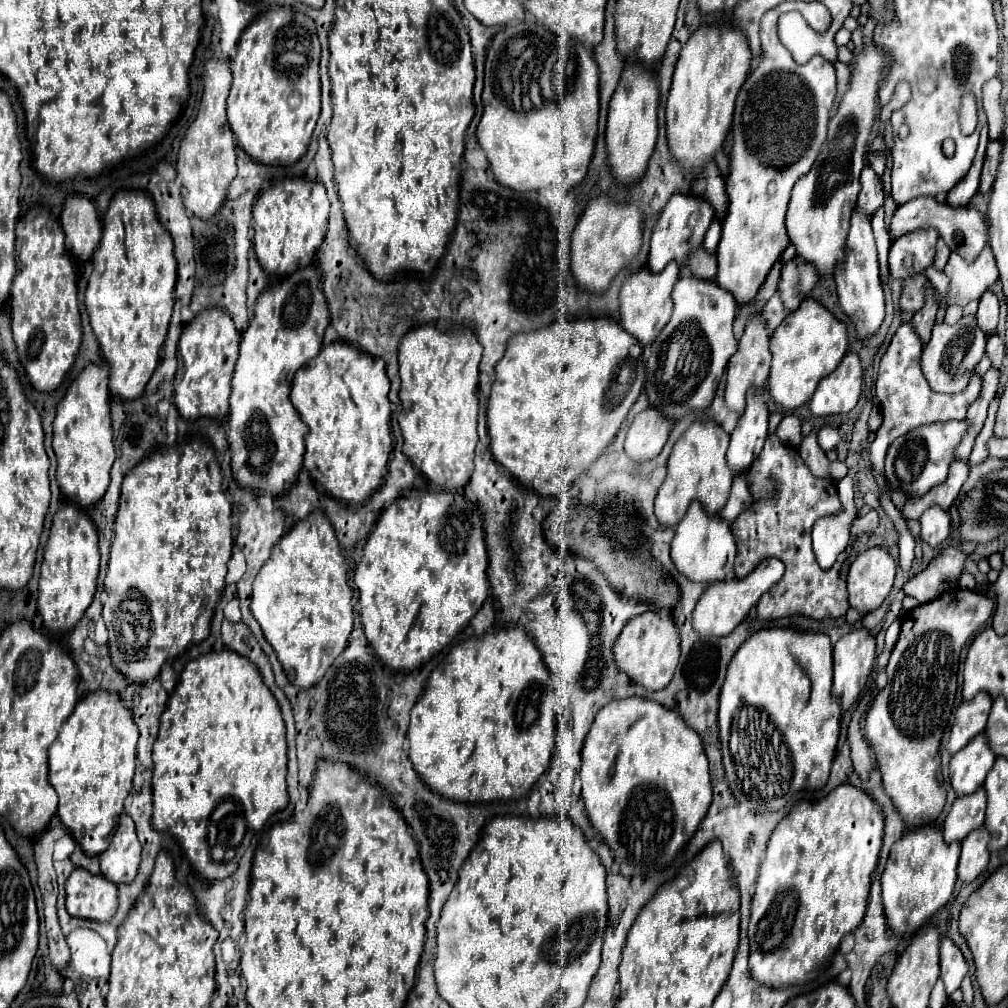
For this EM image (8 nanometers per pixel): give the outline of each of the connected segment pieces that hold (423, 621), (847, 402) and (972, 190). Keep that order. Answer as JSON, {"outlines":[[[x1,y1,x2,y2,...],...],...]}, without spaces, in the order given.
{"outlines":[[[410,489,404,497,400,497,396,503,390,505,388,511,382,513,382,517,376,521,374,529,370,531,366,545,362,549,362,559,356,565,354,571,354,585,360,591,358,603,360,603,360,615,362,615,362,629,366,633,366,639,370,643,370,647,374,649,374,653,378,655,378,659,392,667,392,669,414,669,416,665,420,665,422,661,426,661,428,657,436,655,442,647,446,647,454,635,468,625,468,621,478,613,478,609,482,607,486,595,488,595,488,549,486,549,486,533,484,533,484,513,480,511,480,507,474,501,466,501,464,495,456,493,456,491,418,491,418,489]],[[848,351,836,371,818,383,810,399,812,415,826,417,852,411,862,393,862,371,860,357]],[[984,127,980,131,980,143,978,143,978,151,974,157,974,163,968,171,968,175,948,193,948,205,952,207,966,207,968,201,976,195,978,191,978,183,980,183,980,169,982,169,982,161,984,161,984,153,986,153,986,145,988,145,988,129]]]}

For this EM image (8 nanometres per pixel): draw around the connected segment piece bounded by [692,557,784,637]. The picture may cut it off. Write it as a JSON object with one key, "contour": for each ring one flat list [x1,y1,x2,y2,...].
{"contour":[[776,557,764,559,750,575,746,575,744,579,730,579,730,581,718,581,718,583,710,583,704,593,700,595,692,621,694,627,702,633,702,635,714,635,714,637,724,637,728,633,732,633,732,629,748,615,748,611,758,603,758,599,762,597,762,593,766,593,774,583,778,583,784,575,784,563]]}

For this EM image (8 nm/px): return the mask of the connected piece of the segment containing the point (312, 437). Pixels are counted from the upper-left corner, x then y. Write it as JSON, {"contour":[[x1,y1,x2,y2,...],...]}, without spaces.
{"contour":[[332,341,324,345,320,353,294,375,292,381,292,405,300,413,300,419,306,423,306,453,304,467,310,477,316,479,332,497,342,499,346,503,362,503,374,493,384,475,388,473,388,457,392,453,392,437,390,437,390,379,386,375,384,361,378,357,370,357,352,345,342,341]]}

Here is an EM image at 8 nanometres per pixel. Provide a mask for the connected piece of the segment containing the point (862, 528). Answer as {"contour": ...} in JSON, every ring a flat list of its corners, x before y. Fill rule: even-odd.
{"contour":[[875,510,869,511,866,515,856,519,852,523,852,537,860,535,872,535,879,524,879,517]]}

